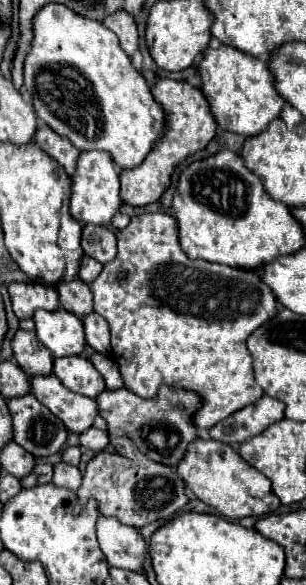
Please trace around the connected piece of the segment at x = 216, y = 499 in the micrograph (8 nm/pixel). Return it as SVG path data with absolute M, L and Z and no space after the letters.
M195 439L179 461L177 473L199 501L217 509L229 519L271 515L281 505L277 495L271 491L271 481L265 479L263 473L255 471L249 463L243 463L243 459L239 459L237 451L231 445L215 439Z

